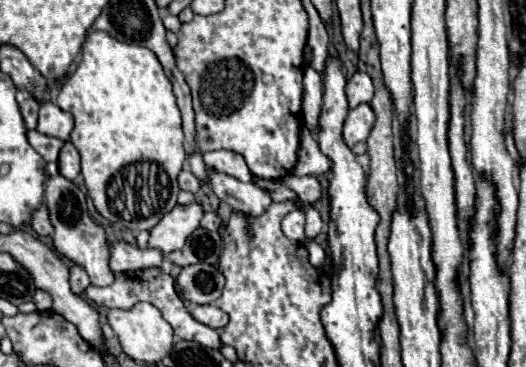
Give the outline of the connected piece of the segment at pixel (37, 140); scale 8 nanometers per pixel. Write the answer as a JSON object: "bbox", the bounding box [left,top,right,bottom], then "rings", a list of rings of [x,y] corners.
{"bbox":[28,130,62,162],"rings":[[[28,130],[28,142],[30,146],[46,160],[46,162],[56,162],[58,160],[58,152],[62,148],[62,140],[52,138],[52,136],[44,136],[38,130]]]}

